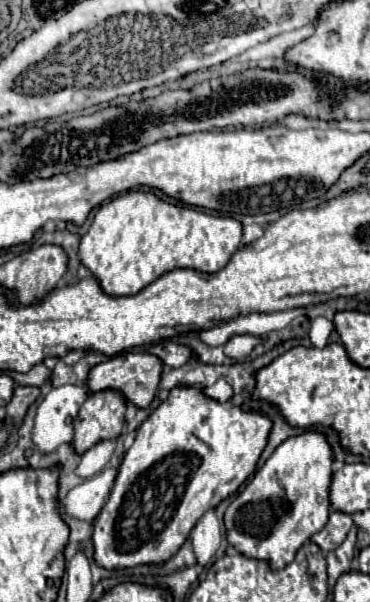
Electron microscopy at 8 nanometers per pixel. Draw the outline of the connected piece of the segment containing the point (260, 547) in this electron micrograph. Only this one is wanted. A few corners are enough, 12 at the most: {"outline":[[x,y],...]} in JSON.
{"outline":[[324,432],[284,440],[224,514],[246,558],[290,564],[328,522]]}

